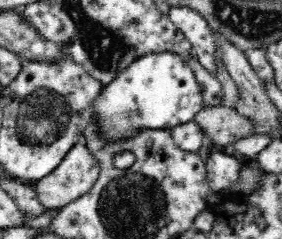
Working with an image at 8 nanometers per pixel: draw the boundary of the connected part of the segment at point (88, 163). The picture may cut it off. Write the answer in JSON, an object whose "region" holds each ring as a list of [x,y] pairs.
{"region":[[[82,139],[68,150],[66,157],[63,157],[60,165],[54,171],[37,180],[35,192],[47,211],[55,208],[62,209],[70,202],[82,197],[82,194],[88,193],[94,187],[99,173],[99,161],[90,151],[87,142]]]}

